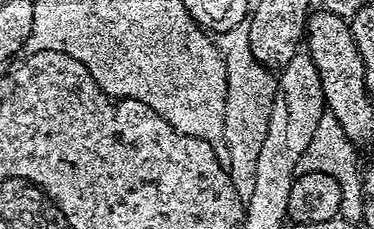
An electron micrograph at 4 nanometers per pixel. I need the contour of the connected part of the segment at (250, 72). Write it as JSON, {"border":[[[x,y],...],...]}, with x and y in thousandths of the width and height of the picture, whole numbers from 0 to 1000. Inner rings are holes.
{"border":[[[655,96],[575,162],[578,210],[604,288],[604,515],[599,598],[615,655],[607,716],[610,769],[626,795],[626,830],[655,882],[679,847],[679,742],[701,620],[711,620],[711,568],[722,533],[722,480],[738,406],[738,332],[730,301],[701,288],[679,236],[668,236],[668,114]]]}

